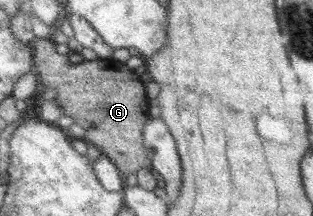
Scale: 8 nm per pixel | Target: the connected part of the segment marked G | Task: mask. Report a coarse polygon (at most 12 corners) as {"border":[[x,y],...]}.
{"border":[[34,39],[32,71],[61,115],[123,174],[150,168],[139,74],[71,64]]}

